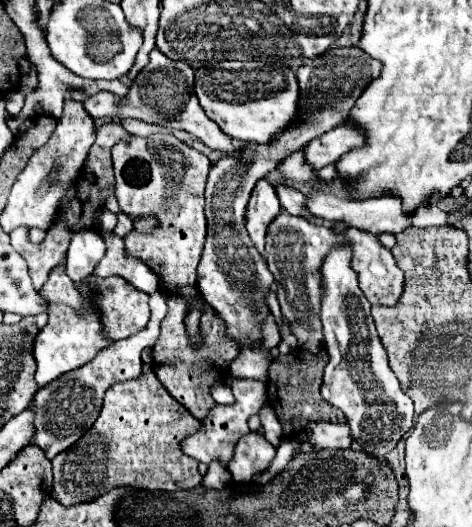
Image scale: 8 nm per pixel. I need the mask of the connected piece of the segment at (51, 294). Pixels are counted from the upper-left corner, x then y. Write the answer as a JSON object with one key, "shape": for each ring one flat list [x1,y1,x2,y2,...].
{"shape":[[64,266,54,268,50,272,50,278,39,294,47,302,66,302,66,304,72,304,74,308,80,308,80,292,76,292,76,286,68,278]]}

